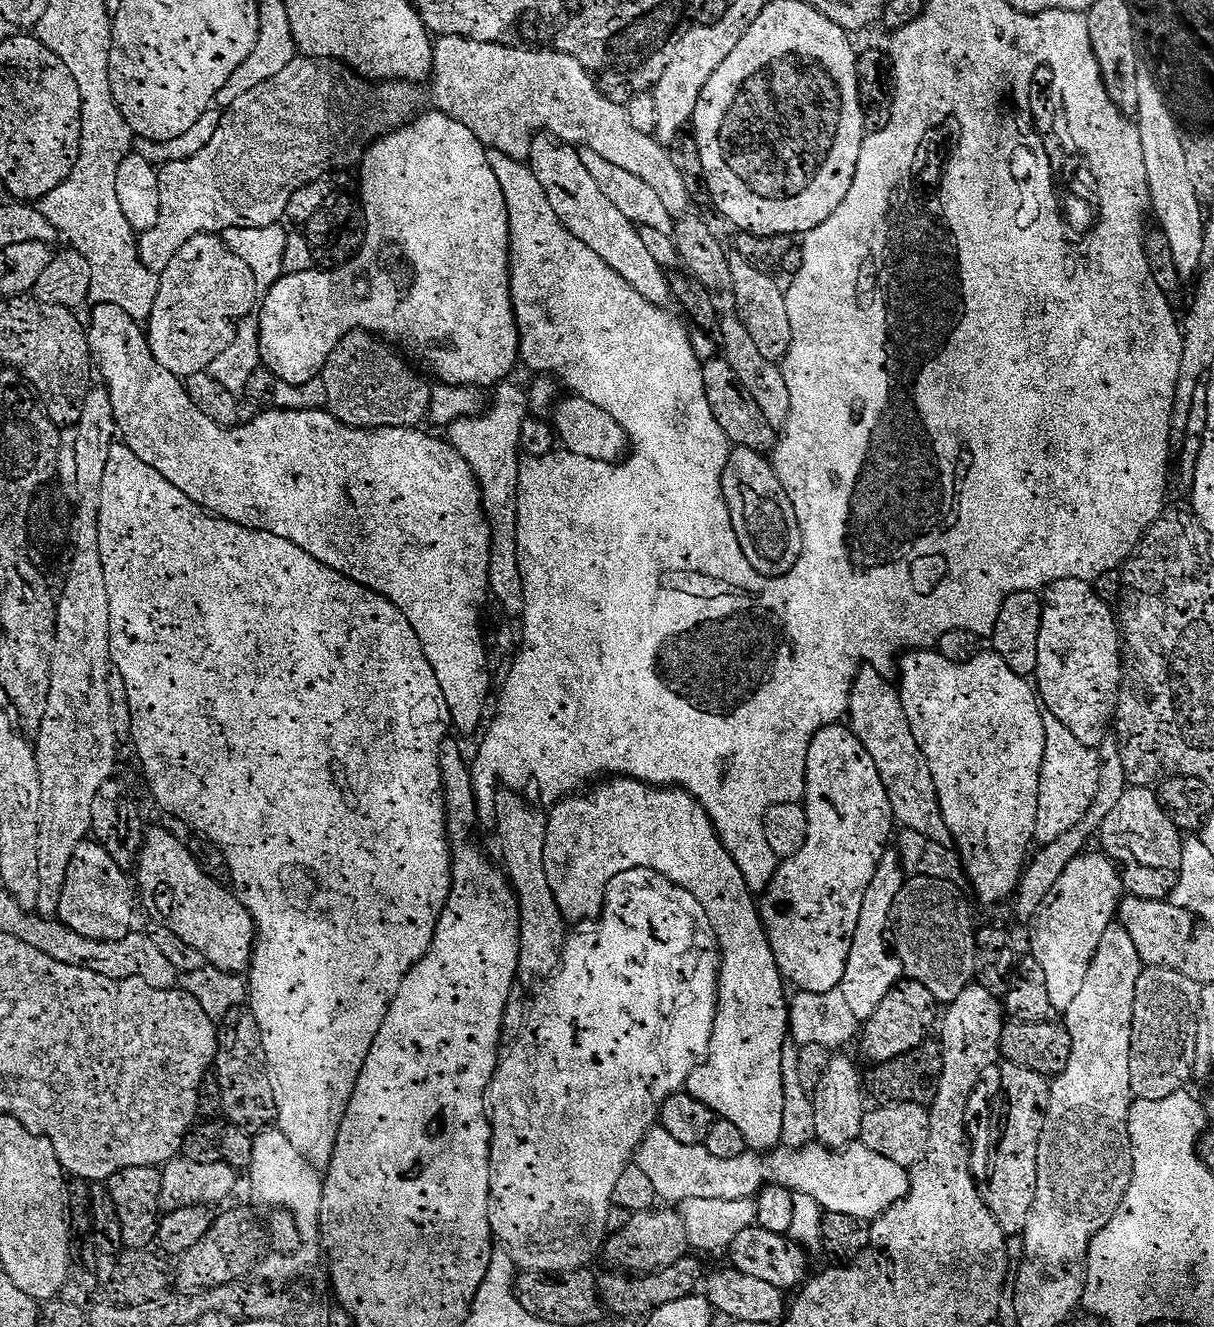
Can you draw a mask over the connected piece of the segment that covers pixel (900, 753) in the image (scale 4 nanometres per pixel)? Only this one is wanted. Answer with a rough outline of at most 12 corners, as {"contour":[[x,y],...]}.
{"contour":[[862,670],[847,714],[895,823],[951,845],[900,693]]}

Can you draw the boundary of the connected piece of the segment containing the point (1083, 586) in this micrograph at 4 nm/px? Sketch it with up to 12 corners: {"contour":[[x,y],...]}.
{"contour":[[1087,580],[1048,585],[1034,687],[1085,742],[1113,727],[1117,613]]}

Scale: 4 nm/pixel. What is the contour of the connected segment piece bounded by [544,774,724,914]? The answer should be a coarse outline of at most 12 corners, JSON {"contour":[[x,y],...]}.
{"contour":[[617,775],[547,813],[561,913],[724,849],[683,788]]}

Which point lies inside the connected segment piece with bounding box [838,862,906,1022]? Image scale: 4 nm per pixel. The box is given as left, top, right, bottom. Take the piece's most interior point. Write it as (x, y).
(873, 968)

